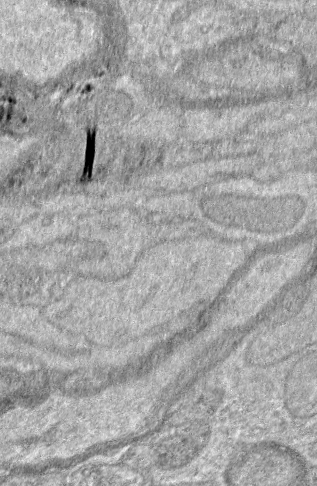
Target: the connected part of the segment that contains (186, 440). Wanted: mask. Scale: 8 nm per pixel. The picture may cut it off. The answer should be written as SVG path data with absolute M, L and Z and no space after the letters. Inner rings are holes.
M176 435L157 446L158 464L164 467L180 467L191 461L198 447L191 436Z

